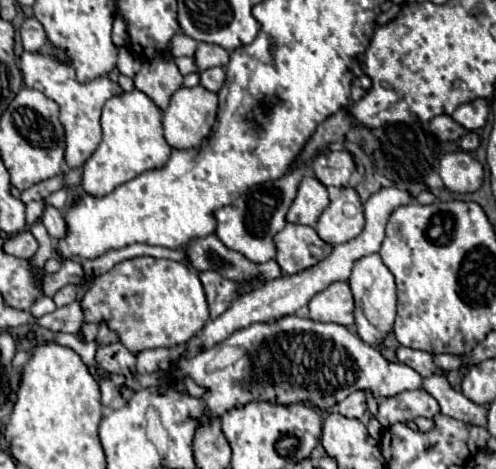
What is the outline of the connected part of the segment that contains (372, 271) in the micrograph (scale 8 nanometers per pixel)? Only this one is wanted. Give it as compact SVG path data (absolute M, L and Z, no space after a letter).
M371 254L369 258L361 258L355 262L353 274L349 276L349 286L355 298L355 332L369 346L381 346L383 340L393 332L393 322L397 316L397 296L395 296L395 280L387 266L381 262L379 254Z

